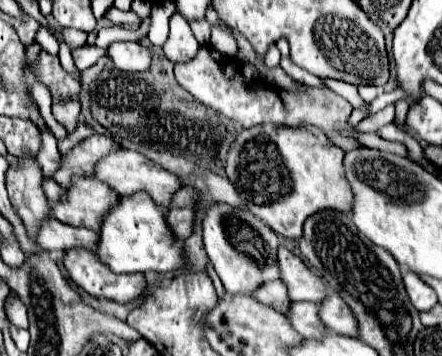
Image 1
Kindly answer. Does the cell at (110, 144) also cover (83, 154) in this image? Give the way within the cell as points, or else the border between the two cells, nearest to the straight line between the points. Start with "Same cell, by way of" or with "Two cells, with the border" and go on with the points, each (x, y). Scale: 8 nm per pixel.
Same cell, by way of (96, 154)

